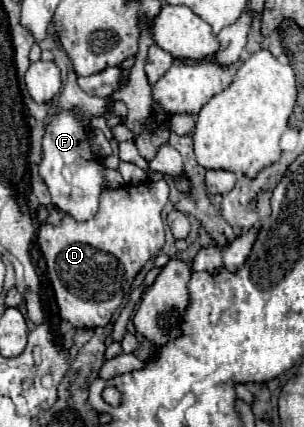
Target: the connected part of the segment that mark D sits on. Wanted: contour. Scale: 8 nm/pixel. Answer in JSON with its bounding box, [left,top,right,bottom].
[38,181,168,327]

